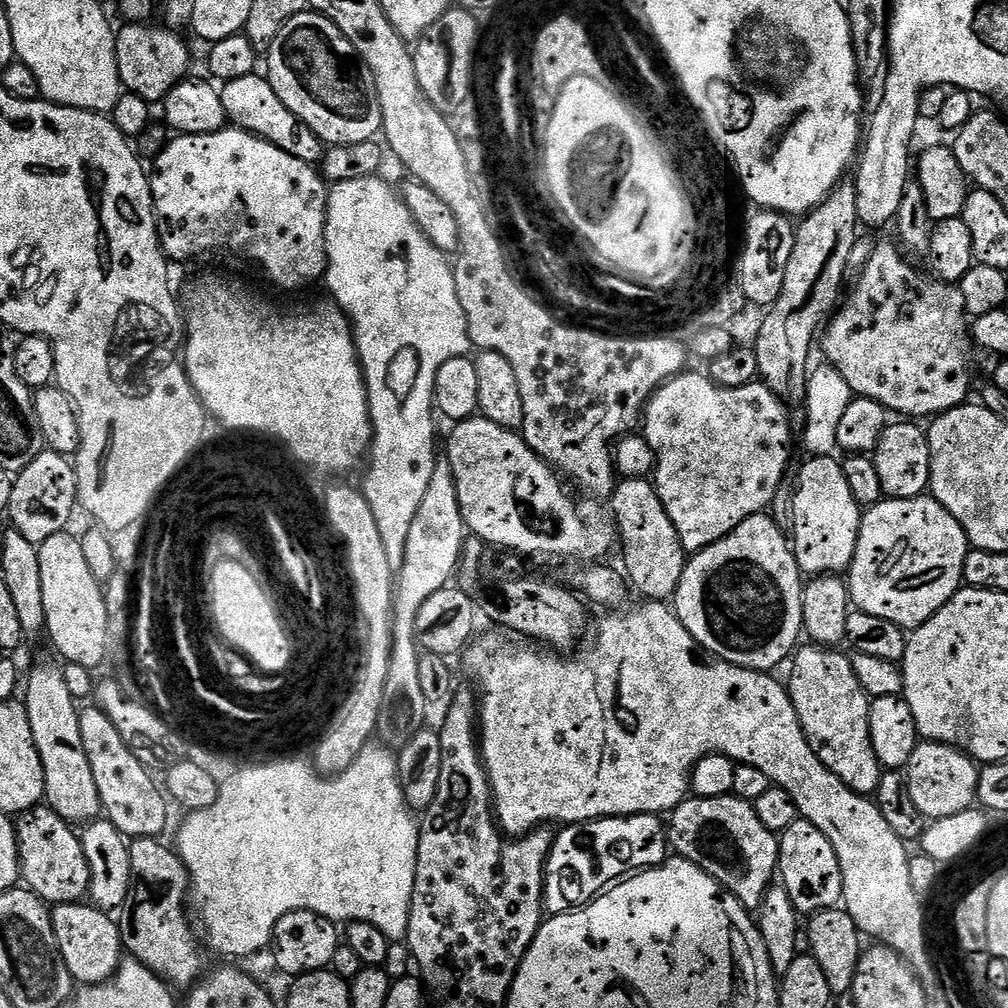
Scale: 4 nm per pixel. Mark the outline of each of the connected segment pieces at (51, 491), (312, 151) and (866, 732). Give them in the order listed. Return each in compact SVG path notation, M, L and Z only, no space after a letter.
M46 450L30 462L21 472L15 473L12 481L14 494L10 494L10 506L6 513L11 527L18 530L24 538L30 538L39 546L46 538L65 531L69 527L76 508L78 512L78 493L76 490L76 466L69 457Z
M253 74L246 78L234 78L227 81L220 88L222 94L222 106L226 106L226 114L229 121L237 128L245 128L247 132L269 140L278 150L286 150L286 154L294 154L294 158L302 158L306 163L315 165L323 161L326 145L318 139L310 126L300 123L300 119L274 94L274 86L270 86L267 78L260 74Z
M801 647L791 657L792 673L786 679L788 697L794 702L794 710L806 734L806 742L810 742L810 750L814 750L822 766L846 782L850 790L860 796L871 797L878 790L882 769L870 742L870 698L862 690L862 682L858 682L858 674L854 674L854 666L847 655L843 656L836 648L807 647Z

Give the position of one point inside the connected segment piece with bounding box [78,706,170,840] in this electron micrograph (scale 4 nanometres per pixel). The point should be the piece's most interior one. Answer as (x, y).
(130, 800)

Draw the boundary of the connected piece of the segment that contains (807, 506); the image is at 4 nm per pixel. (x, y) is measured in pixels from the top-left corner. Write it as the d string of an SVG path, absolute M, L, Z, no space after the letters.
M835 455L805 459L805 464L800 468L800 477L794 480L790 543L801 573L808 578L821 574L840 574L851 568L854 550L858 546L862 506L854 494L850 494L850 482L846 482L843 463L836 459Z

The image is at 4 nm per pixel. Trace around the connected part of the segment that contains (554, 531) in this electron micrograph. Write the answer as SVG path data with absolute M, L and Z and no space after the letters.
M479 414L471 416L468 420L453 423L451 428L452 433L448 436L448 452L446 452L446 458L450 462L450 468L454 470L454 484L458 486L458 500L460 509L462 510L465 529L467 529L475 539L483 540L485 545L491 547L493 544L496 548L509 548L512 552L521 552L524 556L577 556L577 558L580 559L577 561L580 562L599 561L611 550L612 542L614 546L613 529L611 527L609 527L609 529L599 528L596 524L587 524L587 522L580 517L580 512L576 509L576 504L572 501L571 494L564 489L565 481L562 479L561 473L557 472L548 461L543 460L543 458L525 442L523 435L521 435L519 431L498 426Z

